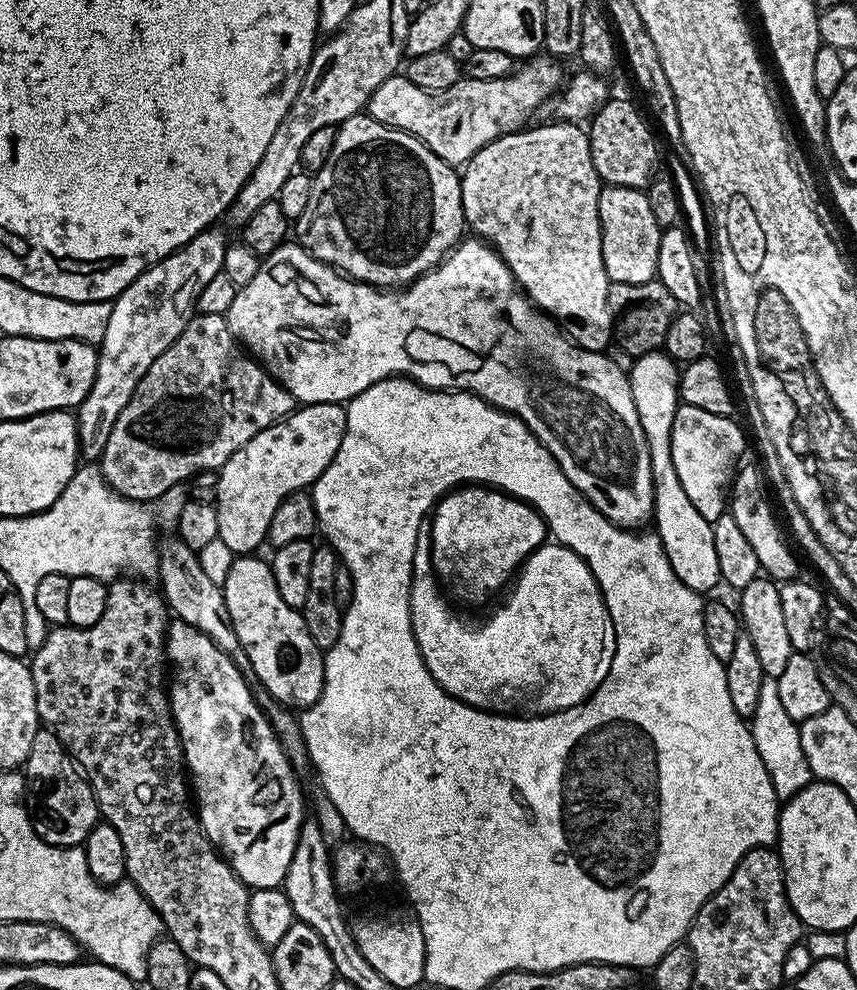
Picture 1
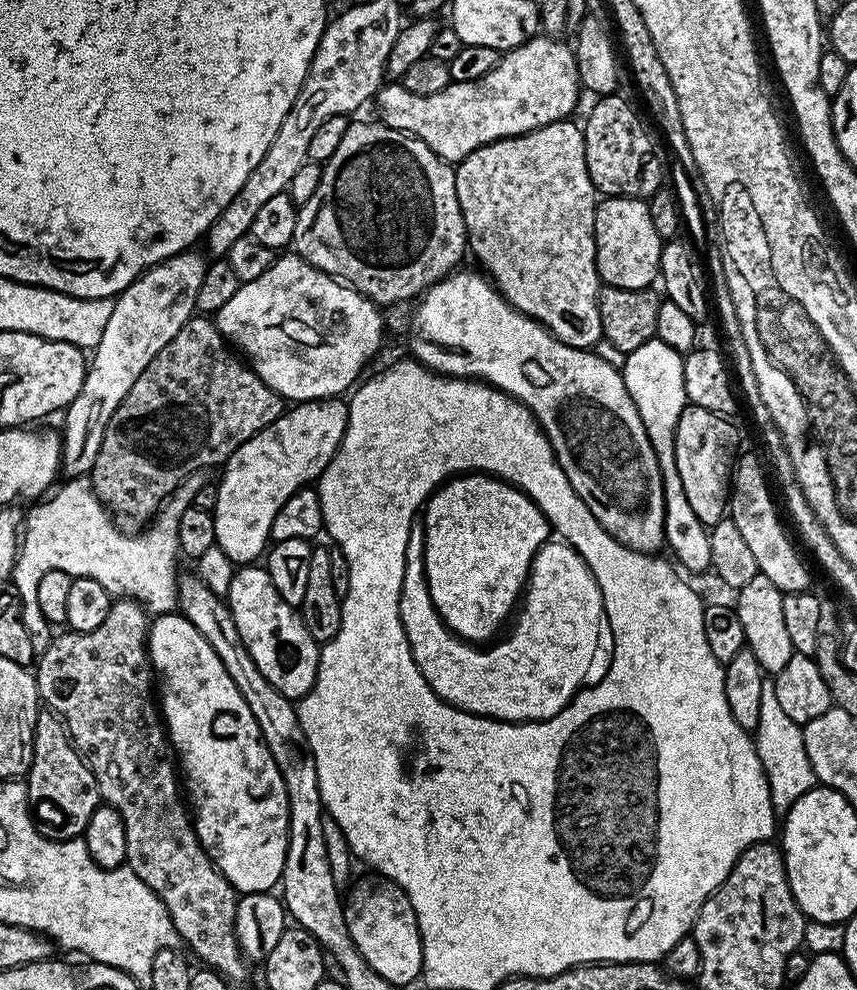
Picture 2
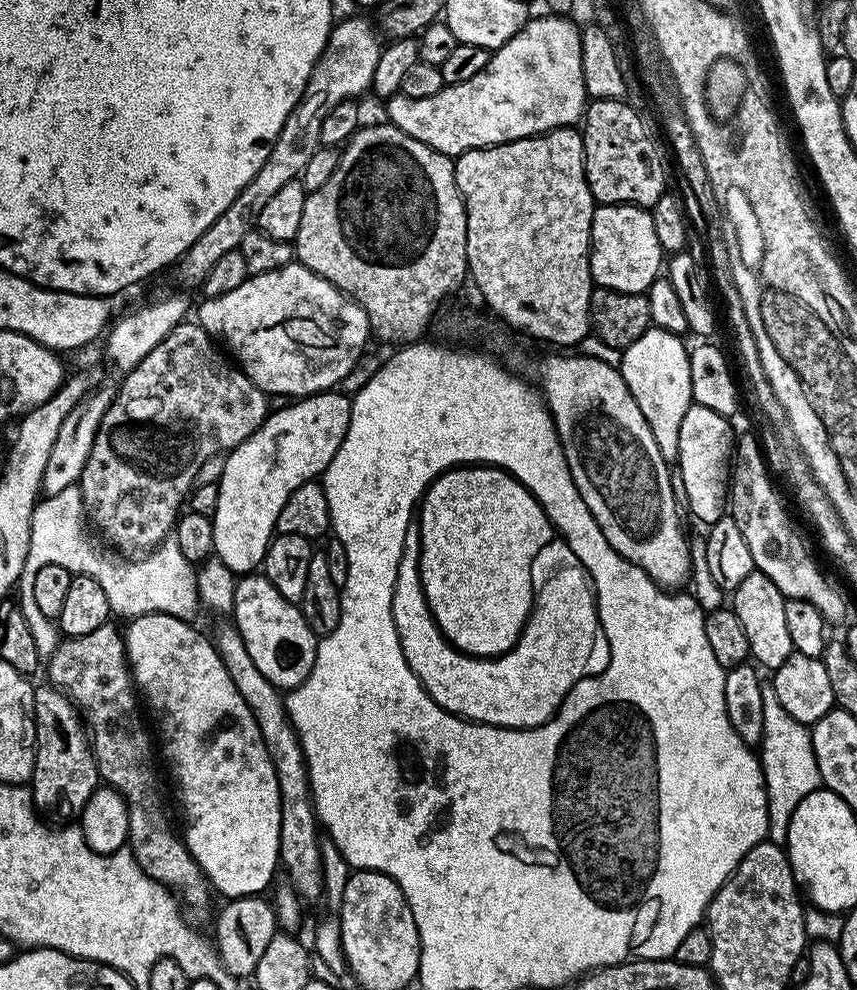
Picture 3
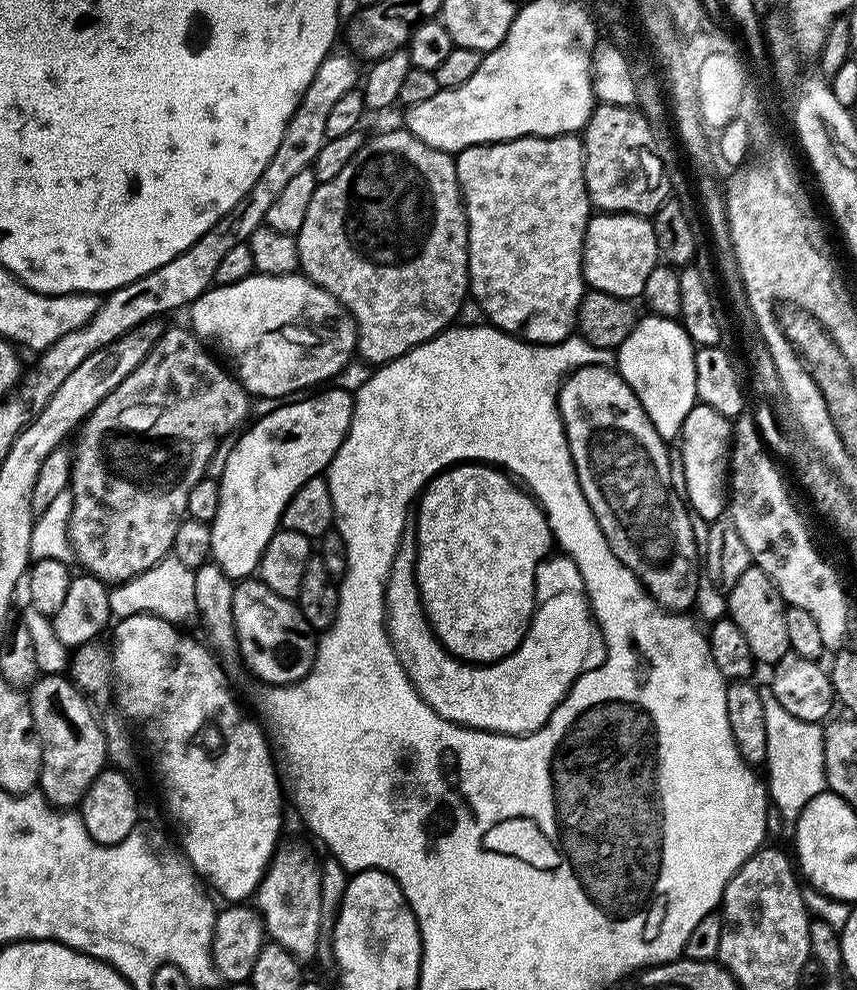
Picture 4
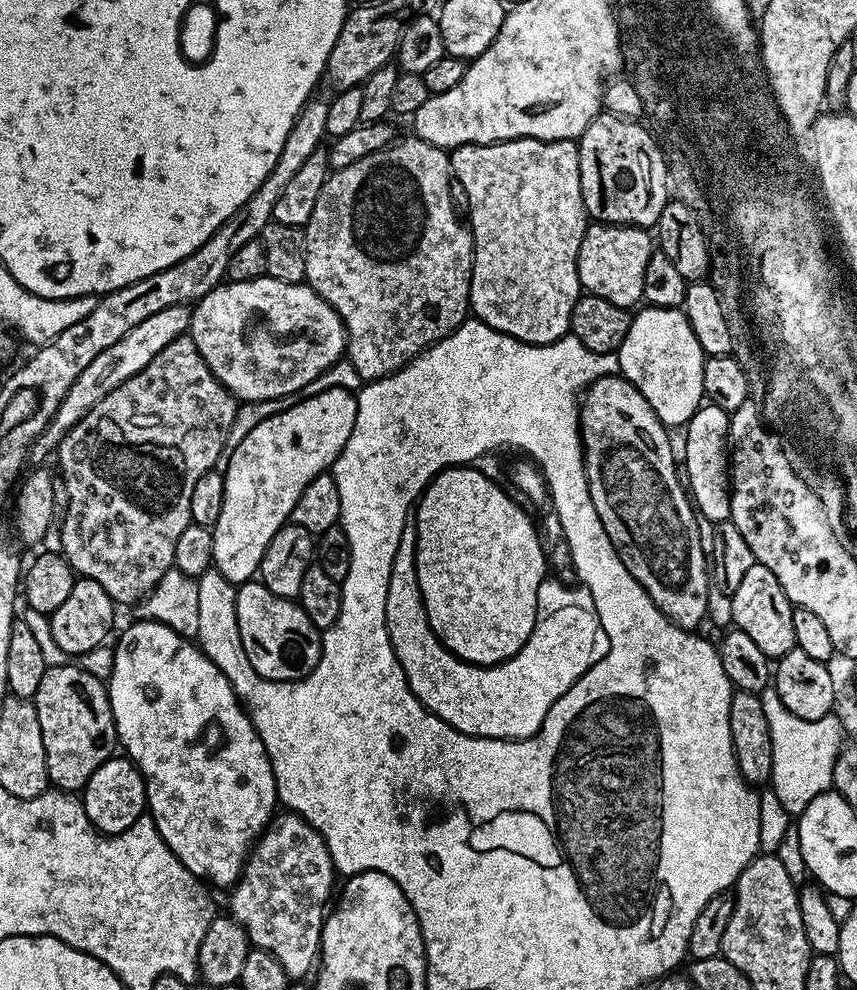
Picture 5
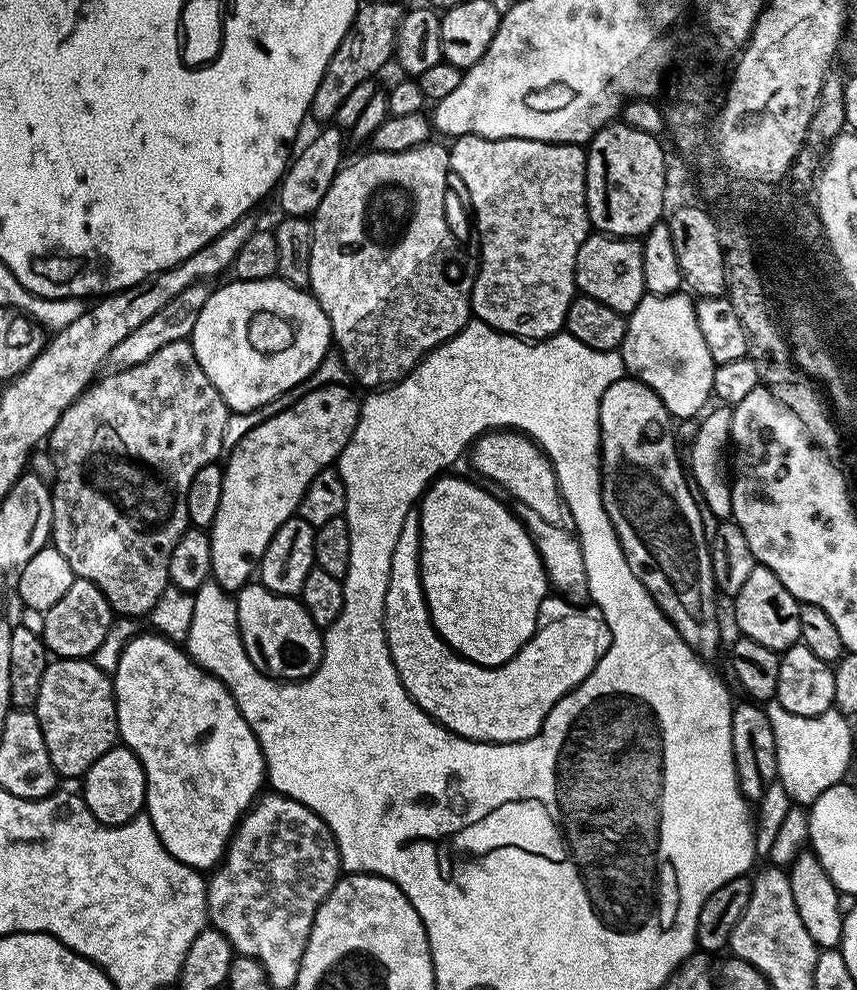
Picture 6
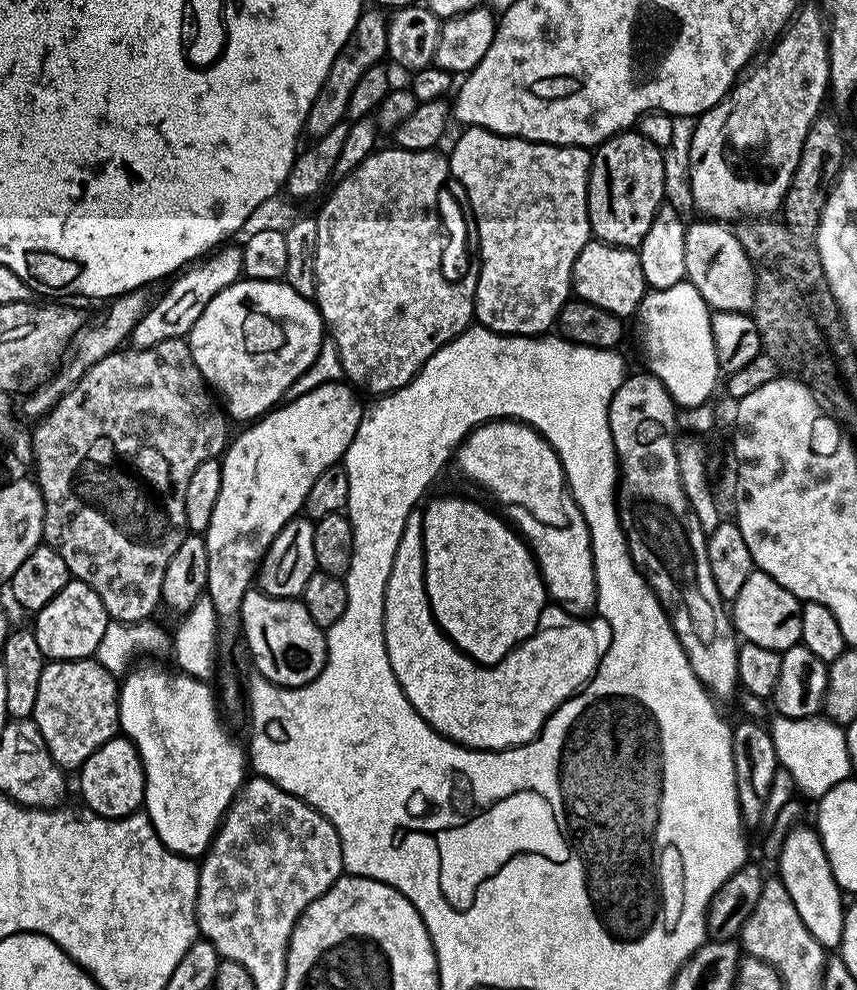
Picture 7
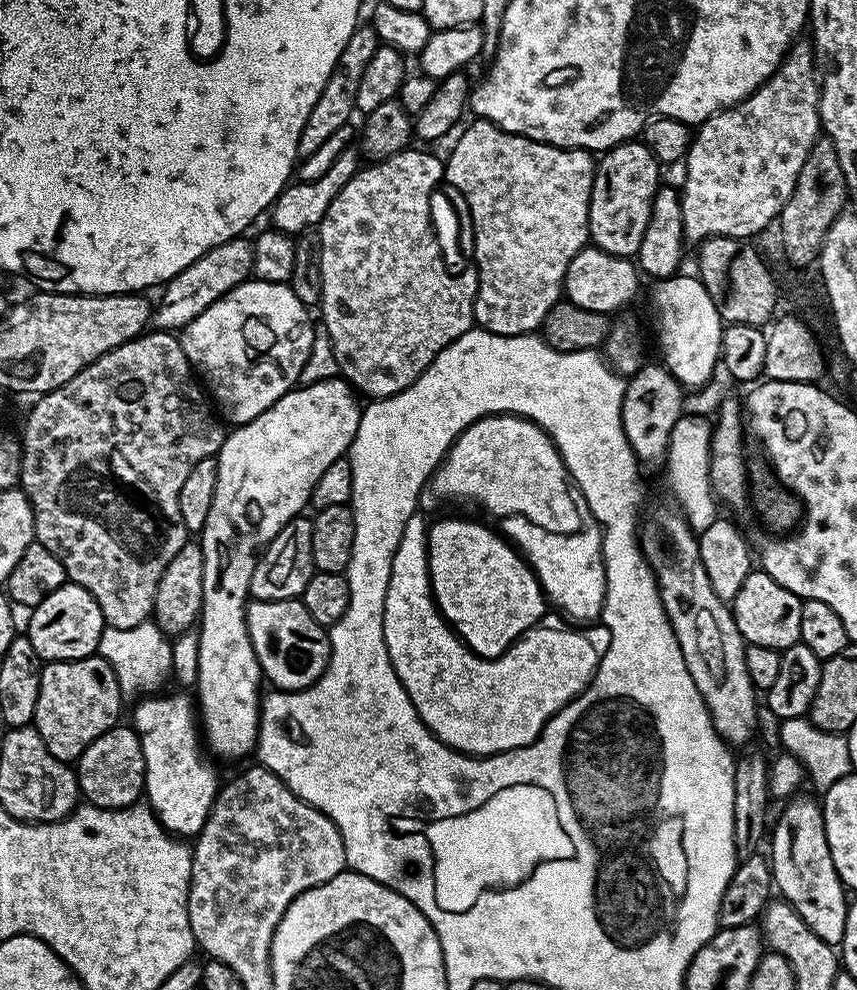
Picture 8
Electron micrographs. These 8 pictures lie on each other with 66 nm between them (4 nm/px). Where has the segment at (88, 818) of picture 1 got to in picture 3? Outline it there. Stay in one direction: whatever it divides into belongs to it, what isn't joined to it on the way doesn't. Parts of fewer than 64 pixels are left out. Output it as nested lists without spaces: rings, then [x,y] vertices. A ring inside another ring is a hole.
[[[51,686],[36,688],[36,757],[34,774],[30,781],[33,805],[41,817],[48,822],[72,822],[90,802],[90,794],[101,783],[100,771],[96,769],[96,759],[92,757],[92,746],[88,729],[76,710],[72,699],[65,692]]]

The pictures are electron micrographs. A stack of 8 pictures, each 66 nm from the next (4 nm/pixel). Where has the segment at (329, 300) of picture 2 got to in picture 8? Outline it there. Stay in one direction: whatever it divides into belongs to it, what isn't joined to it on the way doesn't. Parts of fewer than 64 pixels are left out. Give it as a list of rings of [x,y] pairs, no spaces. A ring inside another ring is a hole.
[[[249,278],[218,298],[218,302],[202,310],[198,318],[191,320],[182,329],[179,333],[182,350],[186,350],[186,358],[206,385],[215,407],[225,421],[233,420],[231,423],[236,426],[250,422],[274,406],[278,398],[297,387],[306,366],[306,358],[310,358],[310,346],[316,333],[314,320],[308,317],[308,312],[309,309],[292,293],[288,284],[271,284],[265,280]]]

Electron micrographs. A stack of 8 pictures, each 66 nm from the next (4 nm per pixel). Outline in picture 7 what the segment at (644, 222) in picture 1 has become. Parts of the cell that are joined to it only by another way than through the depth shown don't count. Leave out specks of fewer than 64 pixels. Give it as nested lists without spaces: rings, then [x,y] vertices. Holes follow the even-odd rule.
[[[592,238],[586,246],[582,246],[578,258],[574,258],[572,292],[575,299],[594,302],[594,306],[602,306],[602,310],[610,310],[610,314],[629,318],[639,313],[640,303],[647,291],[649,287],[642,274],[640,253],[635,248],[610,245]]]

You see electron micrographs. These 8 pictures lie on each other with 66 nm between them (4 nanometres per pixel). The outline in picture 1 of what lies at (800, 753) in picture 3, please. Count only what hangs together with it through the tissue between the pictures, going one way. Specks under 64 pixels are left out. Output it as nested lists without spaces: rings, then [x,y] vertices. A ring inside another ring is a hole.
[[[765,678],[762,691],[758,693],[758,710],[750,718],[750,727],[754,746],[758,746],[758,755],[762,757],[762,766],[766,766],[766,774],[770,774],[770,782],[774,782],[776,796],[781,802],[787,802],[797,796],[807,784],[813,783],[814,777],[806,762],[806,754],[802,750],[800,725],[782,707],[782,698],[778,698],[778,682],[775,678]]]

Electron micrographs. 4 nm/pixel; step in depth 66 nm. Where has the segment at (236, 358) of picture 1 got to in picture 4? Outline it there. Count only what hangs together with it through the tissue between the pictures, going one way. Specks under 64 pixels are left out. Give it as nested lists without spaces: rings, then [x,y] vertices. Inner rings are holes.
[[[184,326],[184,328],[170,329],[161,340],[159,337],[153,343],[152,349],[146,354],[146,358],[142,358],[140,365],[116,389],[110,394],[106,394],[106,398],[102,398],[102,402],[84,421],[75,437],[75,440],[77,440],[76,448],[74,447],[72,452],[72,478],[70,481],[72,513],[68,523],[68,541],[72,543],[73,557],[77,561],[80,559],[80,564],[84,567],[81,569],[85,573],[96,576],[109,586],[124,584],[127,580],[134,579],[138,574],[150,570],[158,562],[162,562],[168,557],[172,551],[174,534],[178,534],[178,526],[188,516],[186,501],[190,499],[190,490],[194,490],[194,486],[198,486],[198,482],[205,479],[207,472],[204,471],[207,470],[208,463],[211,462],[212,455],[216,452],[216,443],[223,436],[230,435],[229,437],[231,437],[249,419],[249,392],[243,388],[235,375],[223,363],[220,365],[211,354],[213,355],[204,341],[192,331],[191,327]]]

